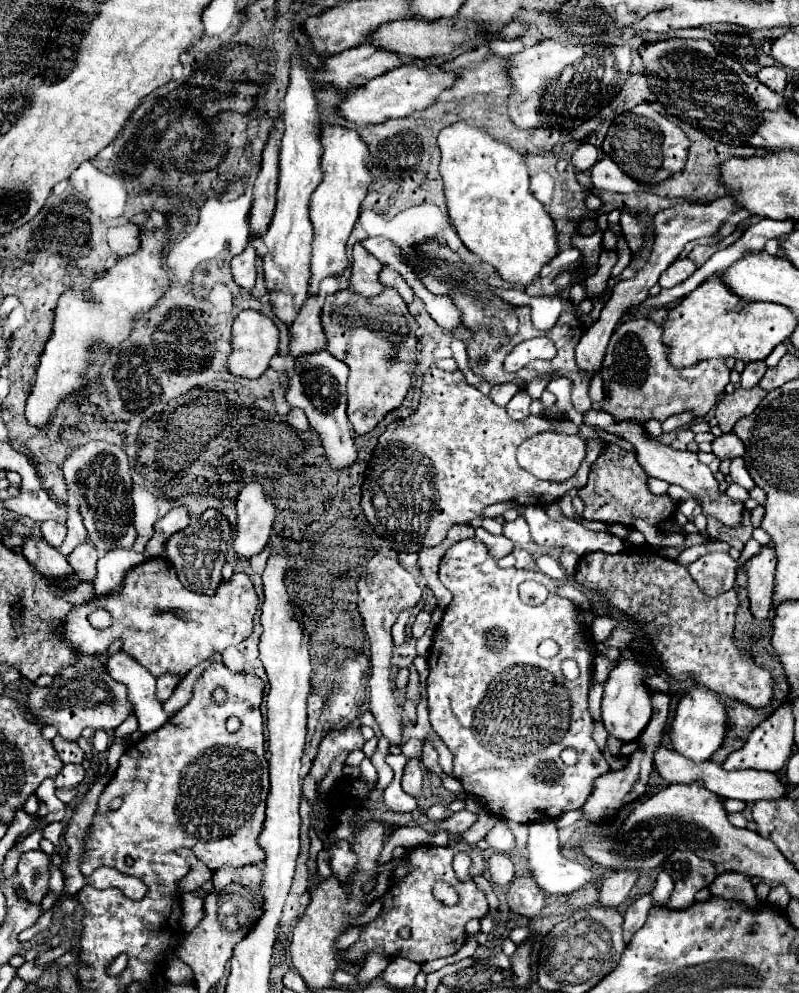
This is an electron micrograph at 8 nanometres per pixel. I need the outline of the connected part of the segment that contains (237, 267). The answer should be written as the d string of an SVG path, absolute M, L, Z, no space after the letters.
M249 242L249 246L231 260L231 274L233 274L233 280L245 288L245 290L251 290L255 286L255 278L257 278L257 268L255 268L255 262L257 262L257 254L255 254L255 248L253 244Z

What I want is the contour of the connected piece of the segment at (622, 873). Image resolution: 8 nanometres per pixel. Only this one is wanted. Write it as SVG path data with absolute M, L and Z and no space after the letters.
M615 870L607 874L601 886L601 900L599 900L601 906L617 908L619 904L623 904L627 900L629 890L635 886L637 878L639 872L631 872L631 870Z

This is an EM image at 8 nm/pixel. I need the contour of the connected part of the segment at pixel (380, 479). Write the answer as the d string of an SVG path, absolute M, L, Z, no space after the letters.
M433 366L423 374L419 408L403 422L391 422L379 436L361 486L363 514L373 524L375 532L383 536L395 552L419 552L421 548L439 546L453 524L469 524L473 518L481 516L483 508L489 504L507 500L521 506L553 504L565 492L579 490L587 484L591 464L605 450L603 442L587 440L585 460L571 482L539 481L517 464L515 452L523 440L537 432L553 431L554 426L544 416L527 416L525 420L515 422L507 416L507 410L503 406L493 404L489 396L467 384L461 372L445 372Z

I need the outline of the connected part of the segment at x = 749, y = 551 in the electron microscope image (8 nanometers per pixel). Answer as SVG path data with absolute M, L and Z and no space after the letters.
M750 539L743 549L741 556L738 559L738 568L739 569L749 558L754 556L759 552L761 545L756 541Z

